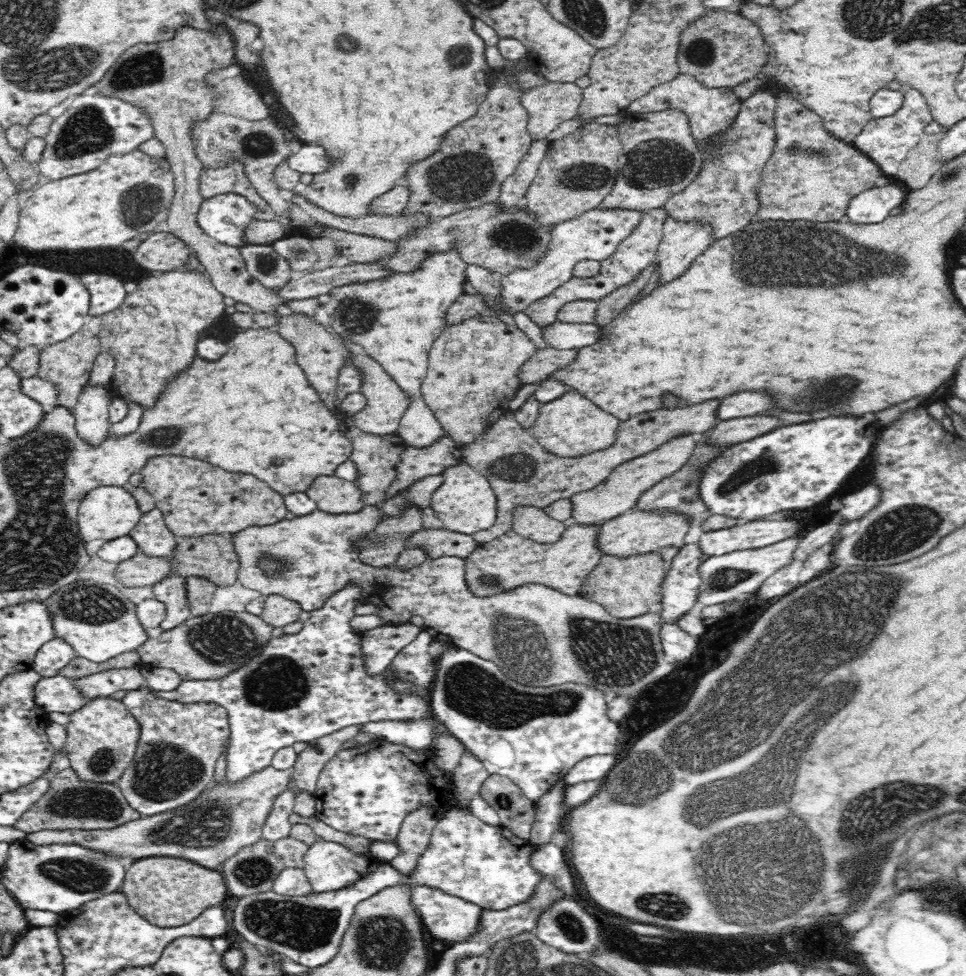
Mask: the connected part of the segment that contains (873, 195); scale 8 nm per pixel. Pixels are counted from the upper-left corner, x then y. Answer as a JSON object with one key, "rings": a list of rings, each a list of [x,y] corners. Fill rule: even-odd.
{"rings":[[[889,183],[884,188],[872,188],[852,198],[846,219],[857,224],[878,224],[892,214],[892,210],[903,208],[906,192]]]}

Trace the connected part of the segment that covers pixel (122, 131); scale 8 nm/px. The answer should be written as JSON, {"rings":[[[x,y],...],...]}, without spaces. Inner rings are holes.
{"rings":[[[82,93],[63,114],[53,119],[50,132],[45,136],[46,146],[38,162],[38,172],[50,180],[90,172],[109,157],[133,152],[154,137],[151,114],[145,108],[116,96]]]}

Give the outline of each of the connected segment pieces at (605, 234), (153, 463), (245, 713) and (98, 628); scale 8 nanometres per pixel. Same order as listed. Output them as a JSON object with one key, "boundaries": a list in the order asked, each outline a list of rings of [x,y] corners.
{"boundaries":[[[[598,206],[581,216],[552,227],[551,243],[546,256],[538,266],[529,269],[514,269],[501,279],[502,302],[508,310],[520,312],[534,300],[548,296],[556,288],[567,283],[573,276],[576,264],[584,260],[604,261],[616,254],[619,244],[630,236],[642,222],[643,211],[631,209],[604,209]]],[[[152,457],[146,463],[139,471],[143,476],[141,484],[155,498],[155,504],[163,512],[168,528],[179,539],[216,533],[232,535],[251,526],[276,524],[295,517],[286,509],[283,496],[254,475],[225,472],[209,462],[188,457]]],[[[348,585],[346,588],[335,592],[332,596],[329,596],[326,599],[324,605],[317,610],[311,612],[310,618],[303,622],[303,627],[300,629],[300,632],[296,634],[288,634],[287,636],[282,637],[272,637],[266,644],[264,648],[261,649],[260,654],[252,657],[252,660],[248,660],[246,663],[241,664],[241,666],[230,672],[227,676],[221,677],[217,680],[184,680],[182,681],[178,688],[172,692],[158,692],[156,695],[164,699],[189,704],[189,703],[216,703],[220,704],[220,707],[223,707],[228,711],[229,714],[229,727],[231,731],[231,737],[229,738],[229,744],[227,746],[227,756],[226,756],[226,785],[235,785],[241,780],[248,778],[251,774],[255,772],[264,770],[265,768],[270,767],[271,760],[273,755],[275,755],[280,749],[286,748],[288,746],[293,746],[298,742],[311,743],[320,739],[322,736],[326,736],[346,728],[346,726],[352,726],[352,724],[366,724],[367,722],[378,722],[378,720],[418,720],[418,718],[424,718],[428,714],[428,709],[430,709],[428,694],[430,694],[431,686],[433,683],[433,678],[436,674],[436,668],[433,668],[433,656],[430,653],[430,648],[432,644],[432,635],[428,633],[427,629],[424,629],[418,636],[410,643],[407,647],[404,647],[391,662],[391,666],[396,669],[398,677],[402,677],[404,681],[412,681],[416,683],[422,691],[427,692],[427,697],[423,694],[418,694],[418,696],[403,696],[402,694],[397,694],[396,691],[391,690],[387,684],[385,684],[384,673],[380,676],[369,676],[366,673],[364,666],[364,656],[362,656],[362,649],[360,649],[360,636],[362,633],[353,630],[350,627],[350,619],[354,616],[354,606],[359,603],[360,599],[360,587],[356,585]]],[[[80,582],[67,584],[53,592],[44,605],[56,637],[70,645],[76,656],[90,662],[103,663],[115,656],[136,651],[149,637],[136,616],[136,606],[130,600],[121,602],[97,586]]]]}

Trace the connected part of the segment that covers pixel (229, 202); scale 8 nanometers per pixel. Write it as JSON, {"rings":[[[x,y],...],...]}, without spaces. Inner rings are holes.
{"rings":[[[226,193],[206,199],[198,212],[198,225],[205,235],[214,240],[239,248],[245,242],[246,230],[256,220],[258,212],[244,196]]]}

